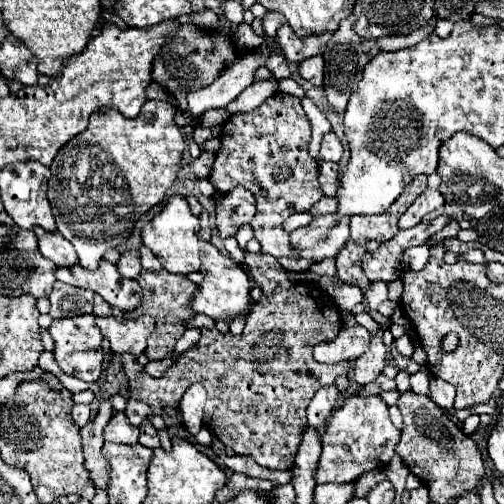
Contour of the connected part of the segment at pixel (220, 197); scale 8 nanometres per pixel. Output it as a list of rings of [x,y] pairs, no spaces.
[[[236,186],[226,194],[216,190],[214,200],[216,200],[216,228],[222,240],[236,236],[238,228],[242,224],[250,224],[252,216],[256,214],[254,196],[250,194],[250,190],[244,190],[244,186]]]

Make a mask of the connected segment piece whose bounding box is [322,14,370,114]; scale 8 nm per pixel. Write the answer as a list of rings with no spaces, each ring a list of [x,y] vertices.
[[[350,14],[350,18],[340,22],[340,28],[332,34],[326,50],[324,50],[324,90],[326,90],[326,98],[328,104],[334,108],[334,112],[344,114],[346,104],[350,100],[350,94],[358,88],[358,78],[362,78],[362,70],[364,66],[370,62],[368,52],[362,48],[362,38],[352,30],[354,24],[354,16]]]

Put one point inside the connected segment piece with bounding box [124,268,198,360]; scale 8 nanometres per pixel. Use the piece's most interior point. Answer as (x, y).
(166, 297)

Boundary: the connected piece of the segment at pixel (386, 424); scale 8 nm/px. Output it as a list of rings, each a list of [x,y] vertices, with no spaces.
[[[350,396],[332,414],[324,436],[322,436],[322,456],[314,472],[318,484],[326,482],[354,482],[364,472],[388,466],[394,456],[400,432],[394,428],[388,416],[388,406],[380,396]]]

